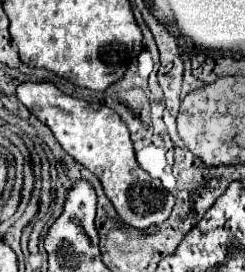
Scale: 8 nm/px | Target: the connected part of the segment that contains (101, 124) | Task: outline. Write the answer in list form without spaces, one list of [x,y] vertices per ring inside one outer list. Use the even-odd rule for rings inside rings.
[[[49,82],[19,84],[17,96],[31,110],[33,116],[37,116],[43,124],[51,128],[57,142],[67,154],[101,180],[107,198],[111,200],[125,224],[137,230],[147,230],[151,226],[163,224],[171,216],[175,206],[173,194],[165,192],[159,180],[153,180],[147,172],[139,168],[139,164],[135,162],[135,150],[129,138],[129,128],[115,110],[107,106],[103,106],[101,112],[87,108],[87,102],[63,94]],[[137,168],[139,176],[133,174]]]

